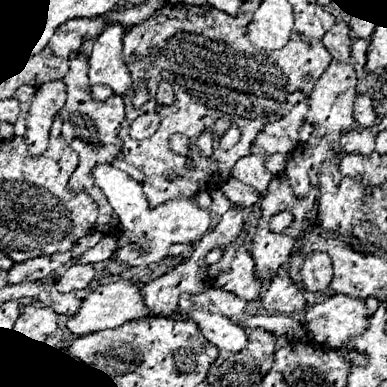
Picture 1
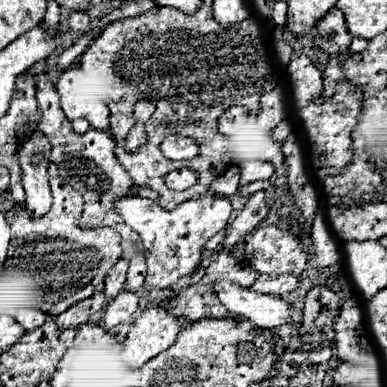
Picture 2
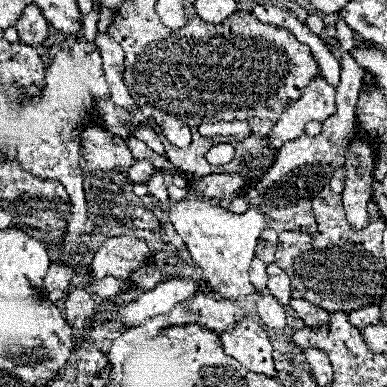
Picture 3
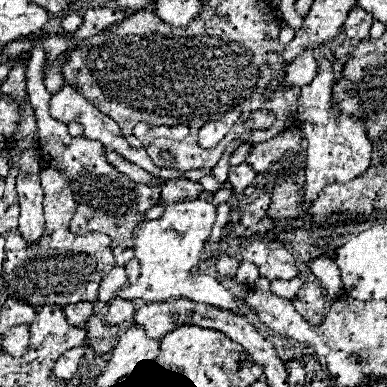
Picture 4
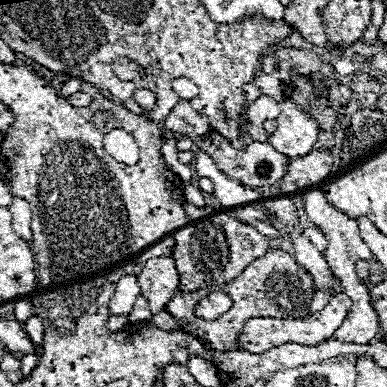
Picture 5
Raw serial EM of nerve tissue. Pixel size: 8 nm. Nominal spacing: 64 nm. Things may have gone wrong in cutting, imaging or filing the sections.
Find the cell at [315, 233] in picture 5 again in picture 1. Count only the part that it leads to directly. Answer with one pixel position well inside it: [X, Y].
[78, 277]

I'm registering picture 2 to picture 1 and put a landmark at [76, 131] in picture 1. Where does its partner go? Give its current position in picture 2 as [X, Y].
[70, 171]

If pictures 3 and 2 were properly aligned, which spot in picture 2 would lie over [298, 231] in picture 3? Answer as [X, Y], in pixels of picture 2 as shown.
[98, 227]

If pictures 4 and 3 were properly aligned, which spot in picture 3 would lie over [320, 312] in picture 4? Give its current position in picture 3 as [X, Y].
[66, 312]

